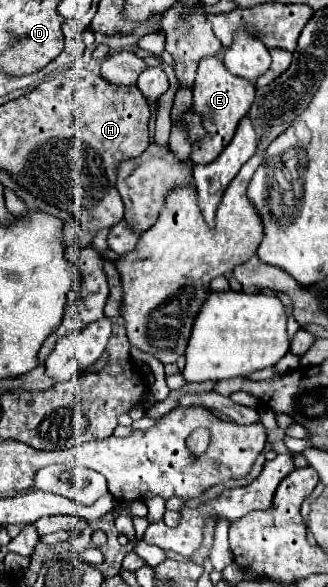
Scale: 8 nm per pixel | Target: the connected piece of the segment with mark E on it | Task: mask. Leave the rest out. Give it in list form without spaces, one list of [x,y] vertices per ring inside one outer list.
[[[210,55],[200,61],[194,81],[194,109],[202,113],[208,135],[192,147],[190,159],[194,163],[214,161],[220,155],[220,151],[232,141],[238,121],[248,113],[254,101],[254,91],[256,89],[252,83],[246,83],[246,79],[238,79],[238,75],[230,75],[230,71],[226,71],[226,65],[222,63],[220,57]]]

